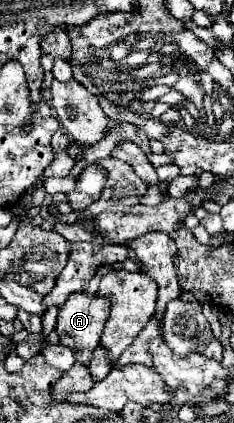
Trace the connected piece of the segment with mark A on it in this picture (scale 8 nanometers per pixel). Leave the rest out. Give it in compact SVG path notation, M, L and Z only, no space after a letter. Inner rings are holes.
M80 291L80 293L70 293L68 301L60 307L56 331L60 335L60 343L64 343L66 347L70 347L76 353L76 361L78 363L88 365L92 351L100 345L100 335L102 335L104 323L108 319L110 305L112 305L112 301L108 297L88 295L84 291Z

